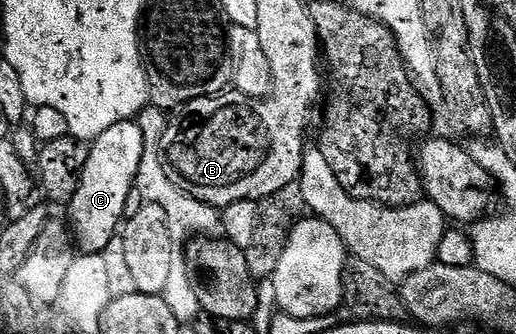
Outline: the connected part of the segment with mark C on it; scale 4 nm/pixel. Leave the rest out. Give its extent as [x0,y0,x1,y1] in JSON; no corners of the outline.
[67,119,145,254]

